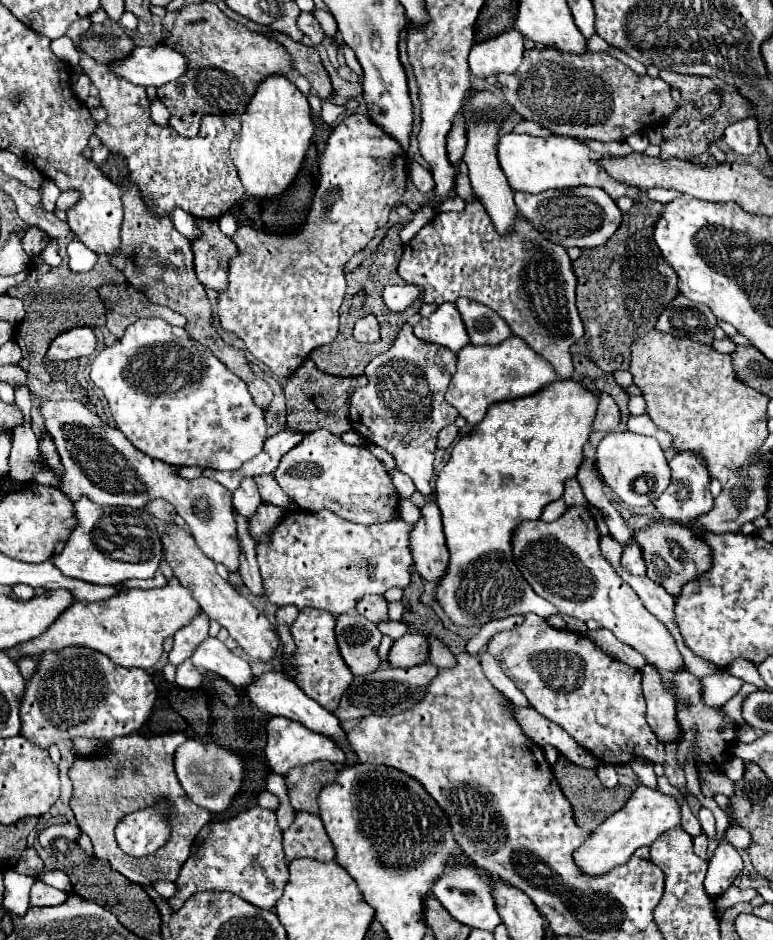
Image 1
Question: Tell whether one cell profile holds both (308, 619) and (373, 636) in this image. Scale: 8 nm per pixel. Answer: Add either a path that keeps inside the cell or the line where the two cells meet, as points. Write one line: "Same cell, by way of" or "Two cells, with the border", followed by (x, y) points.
Two cells, with the border (336, 617), (335, 636), (337, 646), (345, 664), (347, 664), (354, 677)

